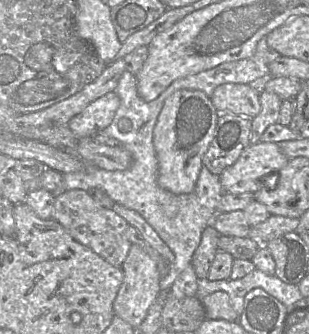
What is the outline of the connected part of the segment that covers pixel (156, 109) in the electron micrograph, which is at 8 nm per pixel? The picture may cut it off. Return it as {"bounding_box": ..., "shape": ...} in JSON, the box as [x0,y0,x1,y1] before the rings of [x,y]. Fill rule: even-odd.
{"bounding_box":[52,53,269,293],"shape":[[[257,53],[246,59],[222,63],[214,68],[179,78],[173,81],[155,100],[146,102],[138,94],[136,75],[125,70],[120,77],[115,89],[120,98],[112,123],[98,133],[104,133],[119,141],[120,146],[132,155],[132,164],[126,170],[109,171],[93,165],[87,165],[84,170],[63,174],[61,185],[52,193],[55,197],[66,191],[82,189],[91,191],[102,189],[117,204],[138,212],[158,233],[160,238],[174,253],[175,259],[167,264],[166,274],[161,277],[160,289],[162,293],[168,293],[179,274],[190,264],[192,257],[199,246],[204,229],[212,223],[217,214],[217,205],[225,193],[220,183],[220,175],[212,174],[205,166],[202,166],[195,189],[188,194],[174,194],[161,188],[158,184],[158,159],[153,143],[154,128],[158,116],[163,108],[165,100],[174,92],[185,88],[185,82],[203,81],[203,77],[214,79],[216,88],[222,82],[241,82],[248,84],[257,78],[269,73],[268,64],[264,61],[264,53]],[[121,118],[132,121],[130,132],[123,133],[118,129]]]}

